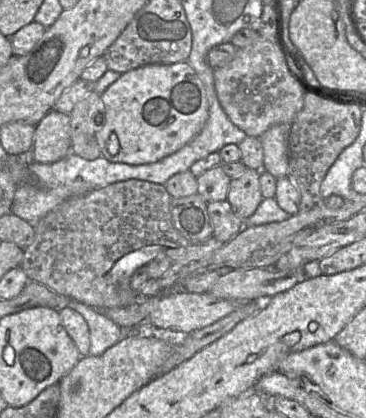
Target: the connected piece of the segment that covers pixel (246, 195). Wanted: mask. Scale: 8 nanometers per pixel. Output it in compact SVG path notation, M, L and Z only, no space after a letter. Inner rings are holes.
M246 168L241 177L232 179L230 182L227 201L231 204L234 212L243 220L253 215L263 200L260 172Z

